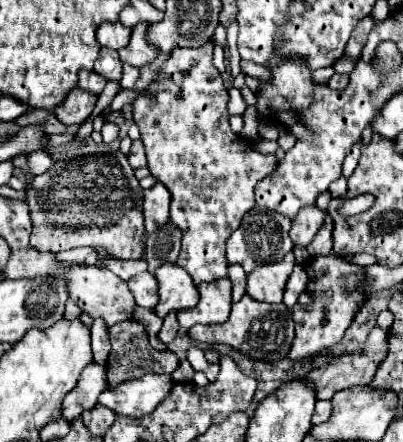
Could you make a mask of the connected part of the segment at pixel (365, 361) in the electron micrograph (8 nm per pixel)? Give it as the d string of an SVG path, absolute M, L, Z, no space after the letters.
M375 327L369 333L365 345L361 347L361 351L331 359L327 365L323 365L319 369L313 369L305 377L305 381L313 387L317 399L331 399L341 389L349 389L349 387L355 387L355 385L369 385L373 375L375 375L375 371L377 371L377 367L379 367L379 363L385 359L385 355L387 355L387 333L381 331L379 327Z

